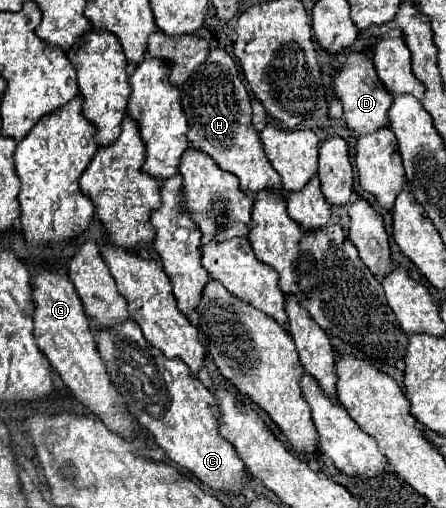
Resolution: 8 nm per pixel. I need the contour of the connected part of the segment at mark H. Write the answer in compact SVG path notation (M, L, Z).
M213 49L207 61L201 63L199 69L181 87L181 107L189 123L187 137L191 147L207 153L223 171L233 173L239 179L241 191L255 195L263 189L269 189L275 195L285 195L281 177L271 167L259 133L251 123L249 93L239 77L237 63L223 49Z

